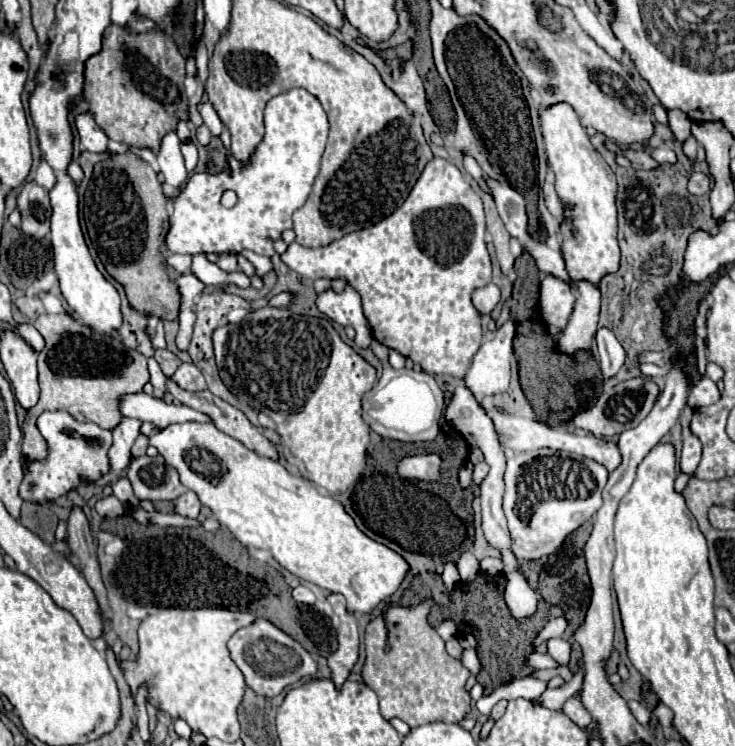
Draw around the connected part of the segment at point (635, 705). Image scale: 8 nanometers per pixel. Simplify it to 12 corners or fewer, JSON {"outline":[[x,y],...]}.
{"outline":[[630,700],[628,706],[640,724],[648,724],[650,710],[642,702]]}

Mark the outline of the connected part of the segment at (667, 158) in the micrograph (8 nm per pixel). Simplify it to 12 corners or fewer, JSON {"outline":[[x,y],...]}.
{"outline":[[650,148],[650,156],[660,164],[676,162],[668,148]]}

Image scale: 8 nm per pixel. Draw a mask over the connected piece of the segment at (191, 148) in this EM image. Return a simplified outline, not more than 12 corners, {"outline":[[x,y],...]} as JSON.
{"outline":[[192,138],[182,142],[182,156],[188,172],[198,162],[196,144]]}

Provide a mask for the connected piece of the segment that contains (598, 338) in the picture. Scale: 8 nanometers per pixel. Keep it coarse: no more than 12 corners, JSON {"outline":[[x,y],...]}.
{"outline":[[608,328],[594,332],[604,382],[624,364],[624,348]]}

